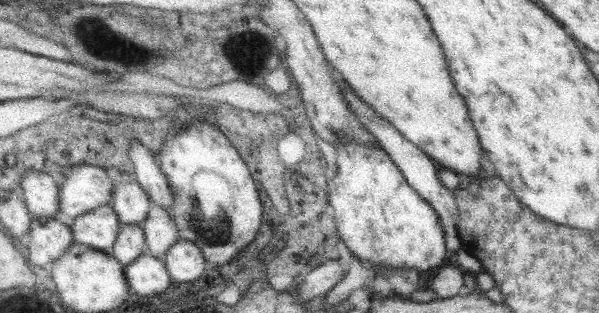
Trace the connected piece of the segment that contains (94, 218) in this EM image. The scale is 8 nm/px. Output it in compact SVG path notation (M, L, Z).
M113 204L76 218L72 225L76 242L97 250L112 251L125 224Z

